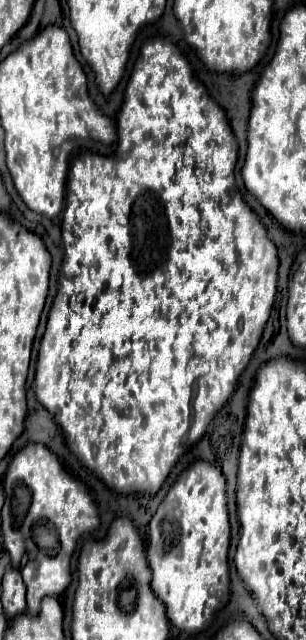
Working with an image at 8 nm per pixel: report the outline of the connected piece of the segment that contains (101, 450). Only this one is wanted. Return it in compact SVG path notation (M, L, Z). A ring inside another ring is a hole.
M153 38L147 44L143 44L141 56L133 66L133 74L125 90L125 102L119 110L117 134L119 144L113 156L83 152L71 162L61 222L65 256L61 264L57 296L53 300L47 328L39 346L35 396L63 430L69 450L79 458L79 462L85 468L89 468L97 478L101 478L107 484L107 488L119 494L155 496L163 486L165 478L169 476L171 468L179 460L179 456L203 438L213 416L233 396L237 380L249 364L253 352L257 350L265 324L269 320L277 292L279 260L277 248L267 238L265 226L245 204L235 184L233 172L237 162L237 142L225 118L225 112L193 78L191 66L181 54L181 50L165 38Z

